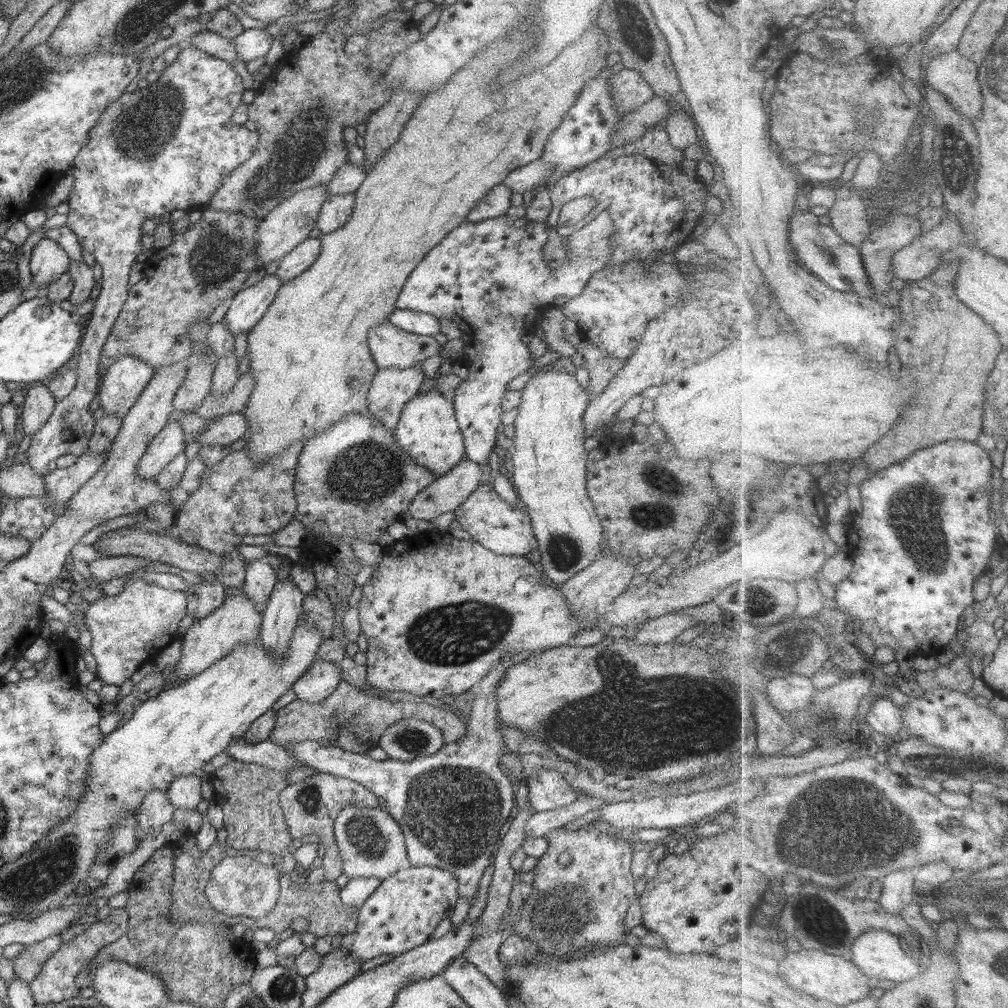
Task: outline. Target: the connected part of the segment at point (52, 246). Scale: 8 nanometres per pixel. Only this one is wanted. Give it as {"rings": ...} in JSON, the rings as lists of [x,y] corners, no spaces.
{"rings":[[[47,237],[38,241],[30,254],[31,287],[50,285],[69,270],[71,260],[62,247]]]}

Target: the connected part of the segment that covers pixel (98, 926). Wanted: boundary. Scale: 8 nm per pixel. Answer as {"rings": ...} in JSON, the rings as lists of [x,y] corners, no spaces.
{"rings":[[[124,908],[112,909],[110,916],[104,921],[98,920],[80,935],[71,938],[68,942],[63,942],[60,948],[51,954],[43,964],[42,970],[36,975],[36,978],[29,982],[35,1003],[39,1005],[46,1005],[48,1002],[59,1003],[78,996],[80,988],[77,987],[76,977],[102,948],[114,943],[126,933],[128,920],[128,913]]]}

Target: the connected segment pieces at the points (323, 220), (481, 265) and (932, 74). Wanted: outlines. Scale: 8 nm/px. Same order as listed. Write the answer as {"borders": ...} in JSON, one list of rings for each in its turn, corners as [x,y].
{"borders":[[[[330,194],[326,202],[321,206],[317,218],[317,227],[321,234],[330,234],[334,230],[342,228],[352,216],[355,205],[355,196],[350,194]]],[[[607,211],[600,214],[600,220],[596,220],[596,258],[582,258],[580,262],[580,272],[568,272],[570,270],[569,265],[562,265],[560,268],[554,270],[548,266],[546,259],[544,258],[543,246],[548,242],[549,229],[543,222],[533,221],[525,216],[511,217],[508,215],[502,215],[496,218],[489,218],[488,220],[481,220],[478,222],[464,222],[460,226],[457,226],[454,230],[451,230],[432,250],[428,251],[428,254],[422,259],[421,263],[418,263],[414,270],[408,275],[406,284],[402,287],[400,295],[396,300],[396,309],[399,310],[412,310],[418,313],[430,314],[441,321],[442,318],[448,318],[448,321],[452,321],[460,331],[464,332],[464,347],[461,352],[462,356],[458,358],[456,362],[466,367],[469,371],[468,378],[462,380],[462,384],[458,385],[455,394],[452,395],[453,407],[455,410],[455,417],[460,427],[460,433],[464,437],[465,455],[467,459],[474,462],[487,462],[488,456],[492,452],[492,448],[495,446],[496,436],[498,436],[498,425],[503,410],[501,409],[501,400],[503,394],[507,391],[506,386],[516,377],[527,372],[532,366],[532,359],[530,357],[530,350],[525,342],[520,338],[520,330],[524,329],[525,316],[533,312],[534,316],[537,316],[539,312],[544,312],[546,308],[560,307],[566,302],[581,296],[586,292],[585,286],[588,279],[594,274],[594,272],[606,268],[605,264],[611,255],[611,242],[613,240],[613,228],[611,228],[611,218]]],[[[960,50],[947,52],[935,58],[926,70],[926,80],[934,89],[943,93],[958,111],[967,116],[972,122],[978,122],[985,113],[985,90],[979,78],[981,67],[977,62],[970,60]]]]}

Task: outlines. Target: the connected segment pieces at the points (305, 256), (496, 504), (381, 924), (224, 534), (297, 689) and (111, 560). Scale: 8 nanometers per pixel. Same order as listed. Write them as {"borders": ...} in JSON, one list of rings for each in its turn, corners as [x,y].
{"borders":[[[[308,237],[304,242],[296,246],[281,261],[275,275],[281,280],[282,284],[296,278],[299,274],[306,272],[312,263],[318,258],[321,251],[319,237]]],[[[482,483],[453,511],[455,521],[459,522],[458,526],[466,530],[473,540],[479,542],[494,554],[524,557],[525,554],[538,548],[529,514],[521,505],[511,505],[504,501],[494,491],[492,483]]],[[[430,866],[400,869],[359,907],[356,931],[348,938],[349,953],[355,962],[364,963],[381,954],[402,954],[412,950],[435,934],[440,922],[453,914],[458,881],[451,871]]],[[[306,441],[304,443],[294,443],[294,445],[288,447],[288,449],[284,449],[284,453],[277,454],[276,456],[273,456],[272,458],[269,458],[269,460],[259,460],[259,462],[255,462],[255,460],[251,459],[250,453],[248,453],[248,449],[244,448],[242,450],[231,450],[230,453],[228,453],[220,462],[217,462],[214,466],[211,466],[210,468],[207,468],[204,470],[201,478],[200,478],[200,487],[193,493],[190,493],[190,498],[186,503],[184,503],[184,507],[182,507],[180,510],[177,511],[175,514],[175,535],[180,537],[183,541],[186,541],[187,543],[205,548],[206,550],[209,550],[210,552],[213,552],[214,554],[221,556],[221,566],[219,566],[219,570],[216,571],[216,581],[212,582],[203,582],[204,586],[191,586],[189,590],[187,590],[186,596],[187,596],[187,614],[192,616],[192,618],[200,619],[204,618],[205,616],[208,616],[209,614],[212,614],[214,610],[220,608],[220,606],[223,605],[224,599],[228,596],[226,594],[226,588],[240,588],[243,587],[245,582],[245,560],[242,558],[241,555],[239,555],[238,552],[238,544],[242,544],[242,537],[248,536],[249,534],[252,534],[252,536],[262,536],[262,534],[269,534],[272,535],[276,532],[279,532],[282,530],[291,520],[293,520],[293,516],[295,515],[295,510],[297,509],[297,505],[295,504],[295,494],[294,494],[294,481],[295,481],[295,474],[296,474],[296,465],[298,462],[298,457],[302,453],[302,448],[304,446]]],[[[311,662],[303,676],[292,685],[292,691],[296,694],[295,700],[316,704],[328,698],[342,679],[335,662]]],[[[98,556],[96,560],[89,562],[87,567],[92,577],[108,582],[128,575],[136,568],[148,566],[150,563],[151,560],[141,556]]]]}

